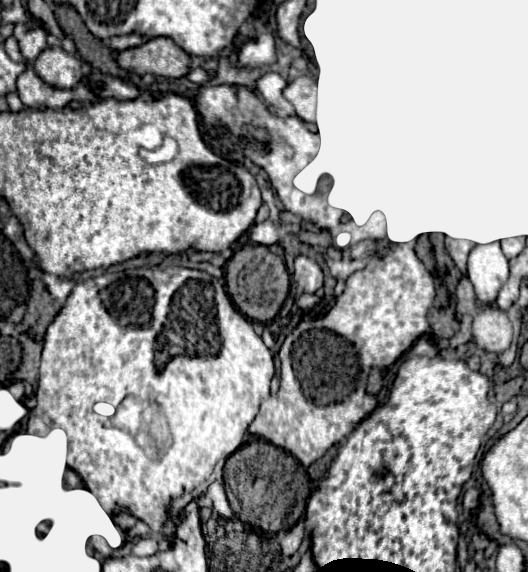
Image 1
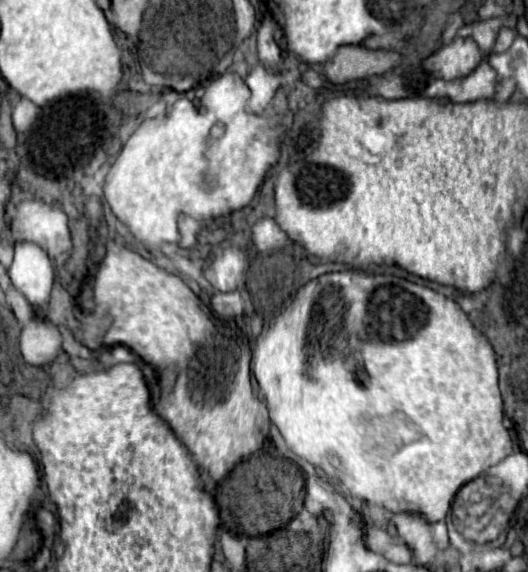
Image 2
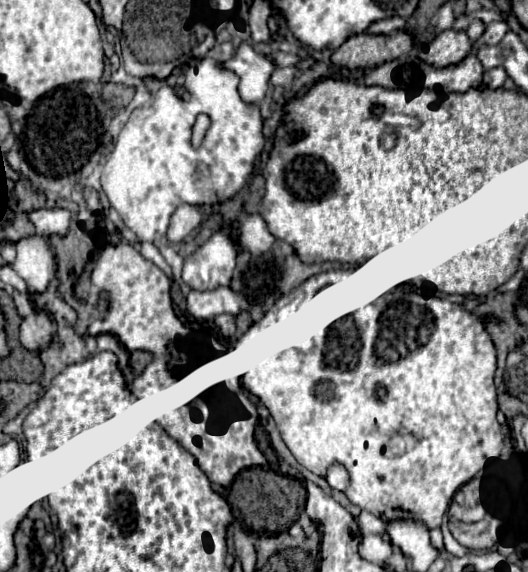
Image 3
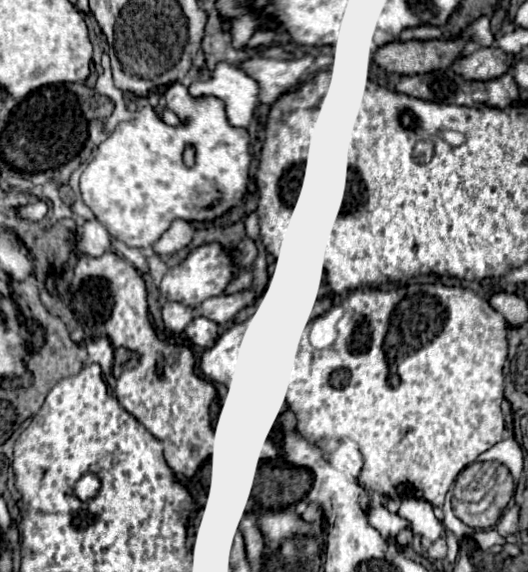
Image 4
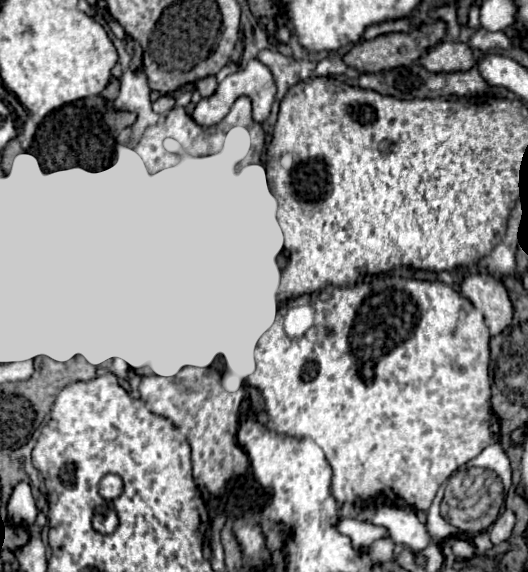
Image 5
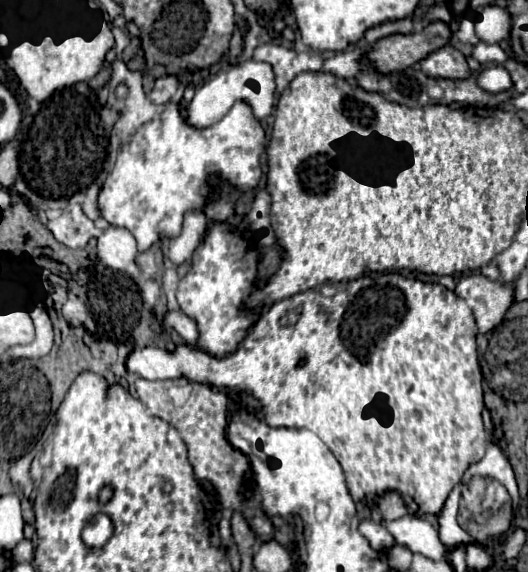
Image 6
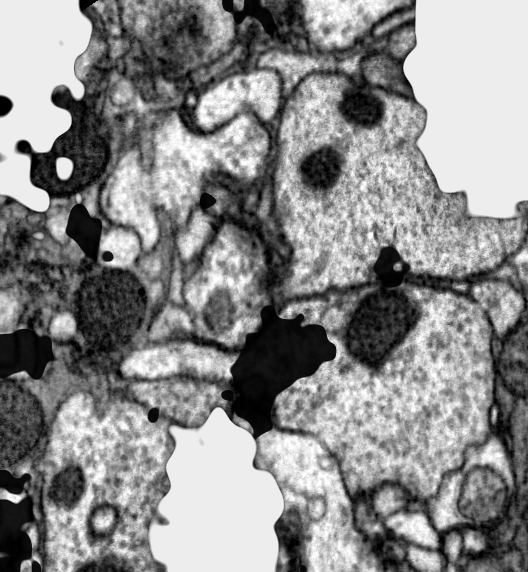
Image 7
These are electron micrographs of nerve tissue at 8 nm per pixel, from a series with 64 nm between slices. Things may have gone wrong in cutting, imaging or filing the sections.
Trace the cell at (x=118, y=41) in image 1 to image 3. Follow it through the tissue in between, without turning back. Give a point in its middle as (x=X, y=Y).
(x=388, y=26)

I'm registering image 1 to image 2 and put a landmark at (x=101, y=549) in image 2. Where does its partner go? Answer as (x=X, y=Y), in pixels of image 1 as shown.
(x=415, y=530)

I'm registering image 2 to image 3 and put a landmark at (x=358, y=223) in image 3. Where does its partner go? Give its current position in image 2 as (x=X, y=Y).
(x=368, y=228)

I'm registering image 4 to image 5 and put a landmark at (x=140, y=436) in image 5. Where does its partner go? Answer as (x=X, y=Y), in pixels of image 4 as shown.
(x=116, y=434)

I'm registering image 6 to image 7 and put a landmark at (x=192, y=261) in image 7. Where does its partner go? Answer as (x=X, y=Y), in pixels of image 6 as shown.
(x=183, y=265)

